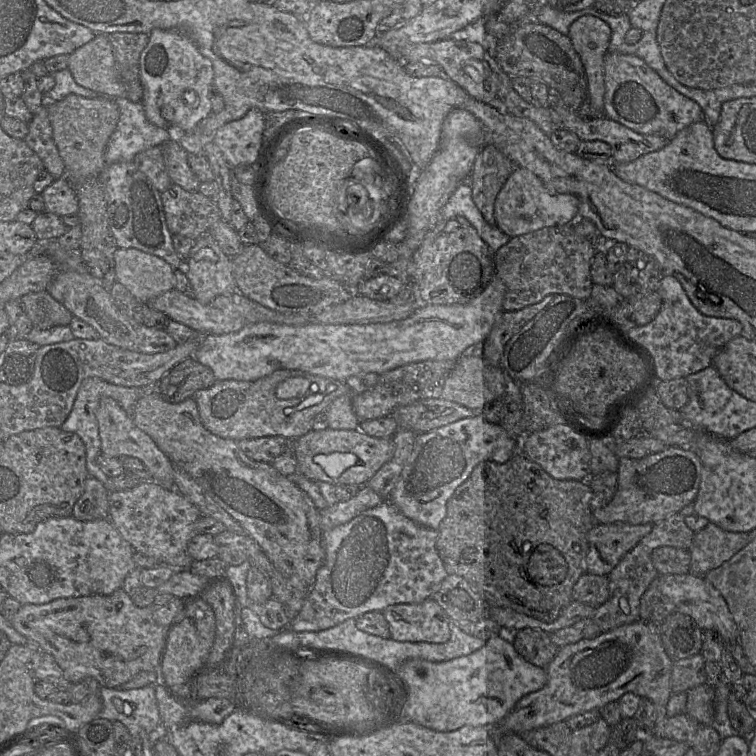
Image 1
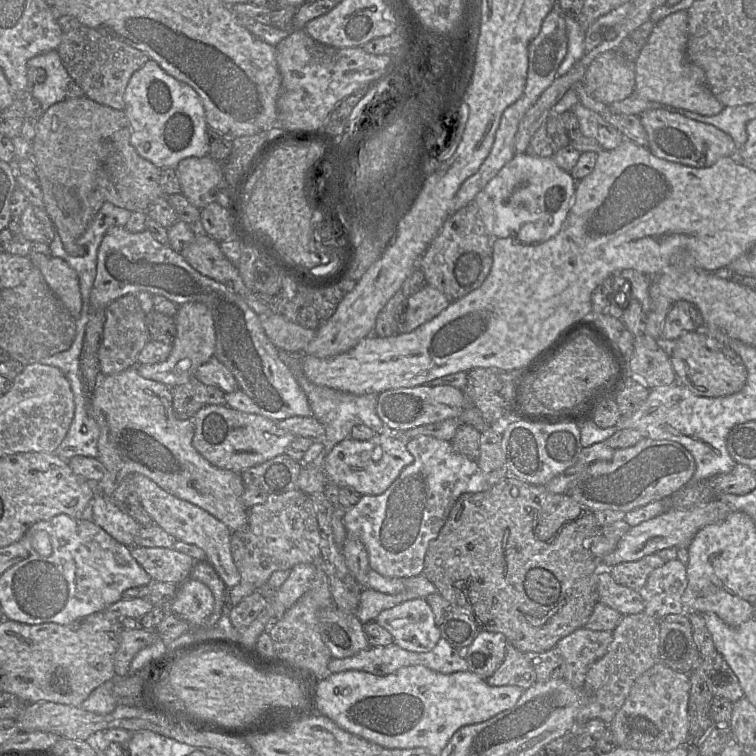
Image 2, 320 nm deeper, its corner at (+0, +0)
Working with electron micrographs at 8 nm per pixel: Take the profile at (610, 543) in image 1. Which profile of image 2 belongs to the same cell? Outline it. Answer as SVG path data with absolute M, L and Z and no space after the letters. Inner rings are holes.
M718 498L690 508L668 509L650 520L631 527L621 538L617 547L599 561L600 568L611 569L619 563L637 561L644 556L657 553L666 548L688 548L690 541L700 529L723 521L733 511L732 506L720 501Z

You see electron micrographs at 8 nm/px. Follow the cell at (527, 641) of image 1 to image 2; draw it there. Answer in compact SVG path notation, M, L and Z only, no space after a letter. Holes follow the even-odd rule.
M508 643L503 662L486 681L490 686L518 686L526 690L537 678L525 654Z

